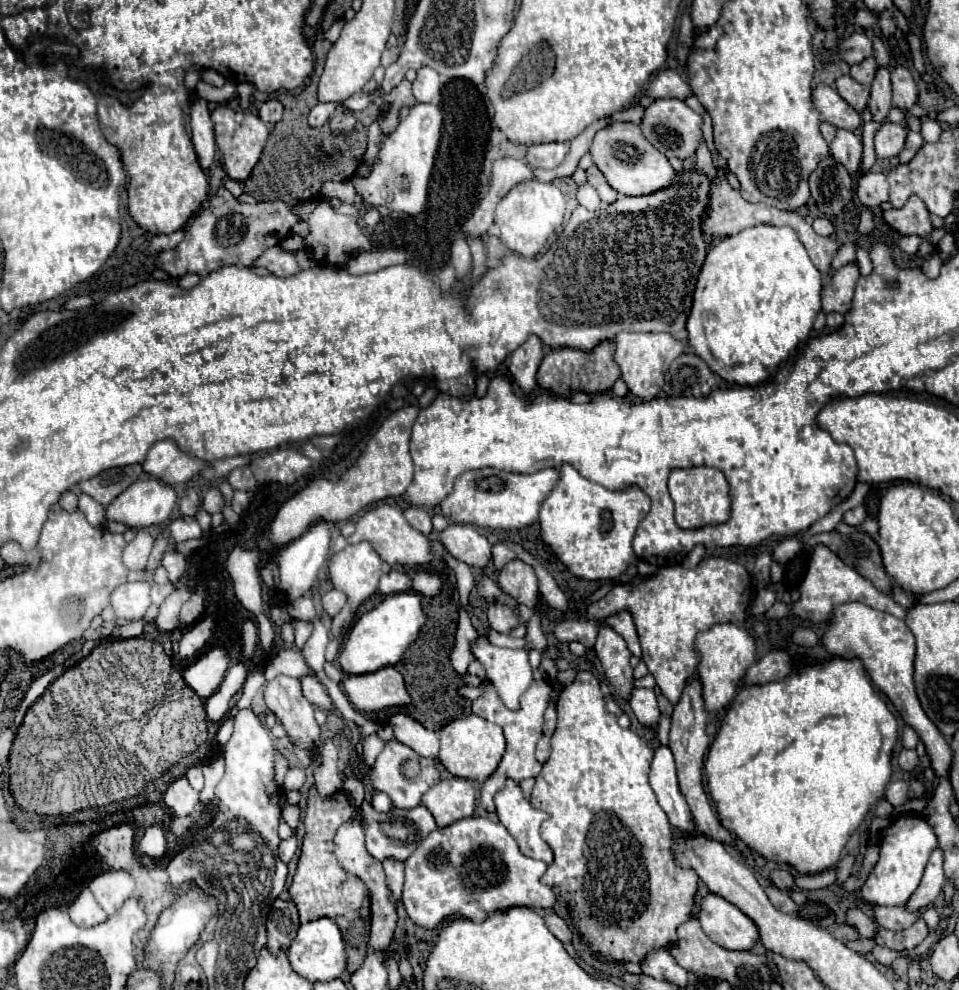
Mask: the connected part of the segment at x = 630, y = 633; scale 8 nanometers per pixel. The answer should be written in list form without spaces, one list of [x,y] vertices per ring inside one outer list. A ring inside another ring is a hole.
[[[622,611],[622,613],[606,619],[604,623],[610,625],[618,635],[624,637],[624,641],[626,641],[626,645],[628,645],[632,655],[636,655],[636,657],[642,655],[642,649],[640,649],[640,643],[638,643],[638,635],[636,635],[636,627],[634,627],[632,617],[630,617],[628,611]]]

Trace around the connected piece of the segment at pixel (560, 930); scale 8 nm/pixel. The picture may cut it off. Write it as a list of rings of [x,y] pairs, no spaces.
[[[546,913],[544,915],[544,919],[546,919],[546,927],[560,939],[560,941],[564,941],[564,943],[570,943],[570,939],[572,939],[572,933],[570,933],[570,929],[568,929],[568,925],[556,915],[556,913]]]

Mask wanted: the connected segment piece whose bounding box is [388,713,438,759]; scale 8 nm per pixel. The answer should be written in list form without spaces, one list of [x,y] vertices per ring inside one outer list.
[[[396,713],[390,717],[390,727],[394,729],[394,737],[412,747],[418,755],[426,759],[436,759],[438,757],[438,737],[434,731],[428,731],[422,727],[416,719],[412,719],[406,713]]]

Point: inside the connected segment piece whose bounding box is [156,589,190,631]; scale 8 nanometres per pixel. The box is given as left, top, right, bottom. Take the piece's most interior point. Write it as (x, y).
(167, 620)

